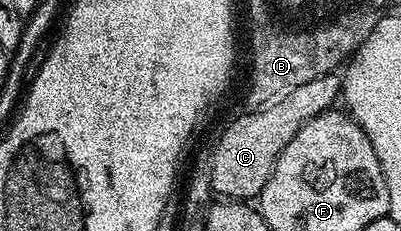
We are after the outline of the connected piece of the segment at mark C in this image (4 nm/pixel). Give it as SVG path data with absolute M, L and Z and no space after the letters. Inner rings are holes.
M331 72L313 79L305 86L296 87L291 95L284 96L270 110L242 112L242 117L235 118L222 131L217 146L211 152L211 183L214 194L221 199L244 202L259 198L287 143L309 120L332 110L342 93L342 78L336 72Z

